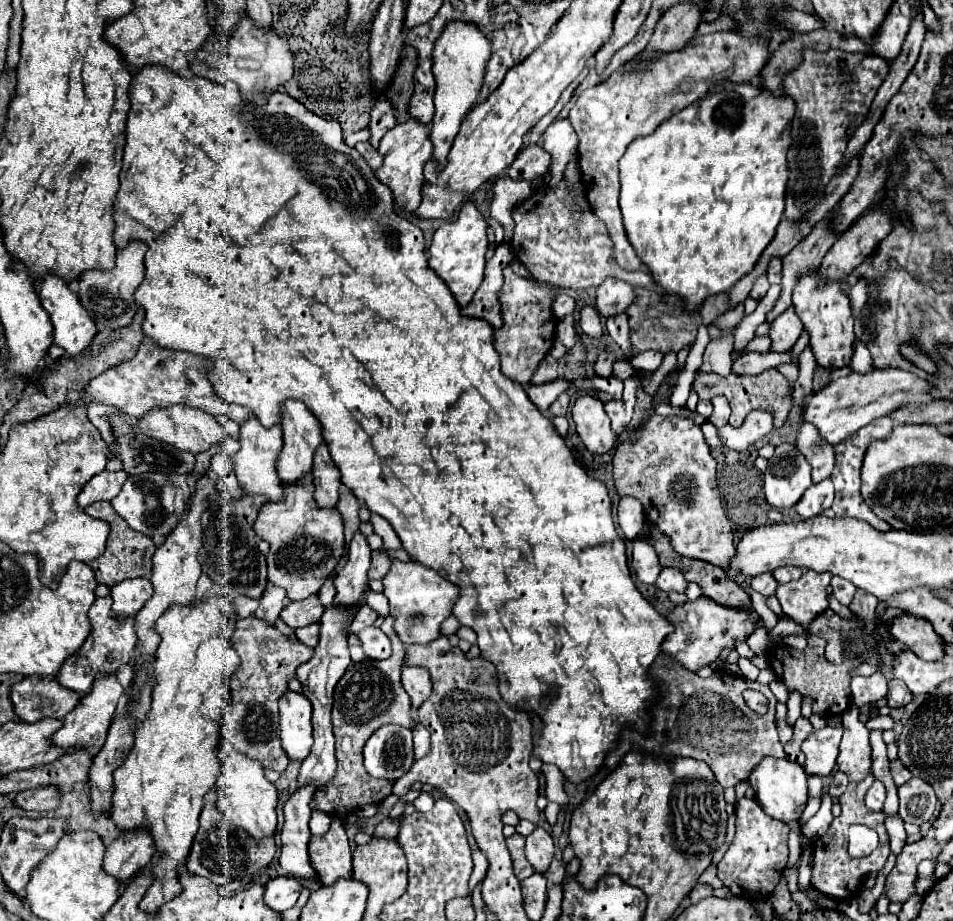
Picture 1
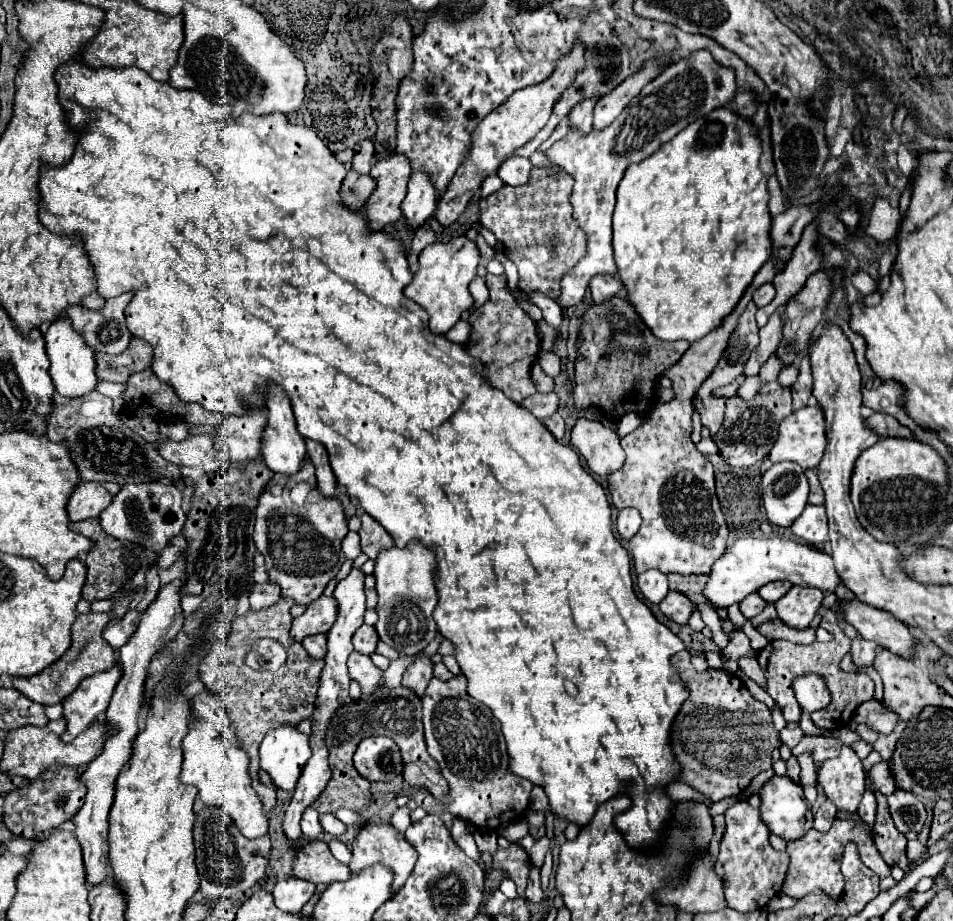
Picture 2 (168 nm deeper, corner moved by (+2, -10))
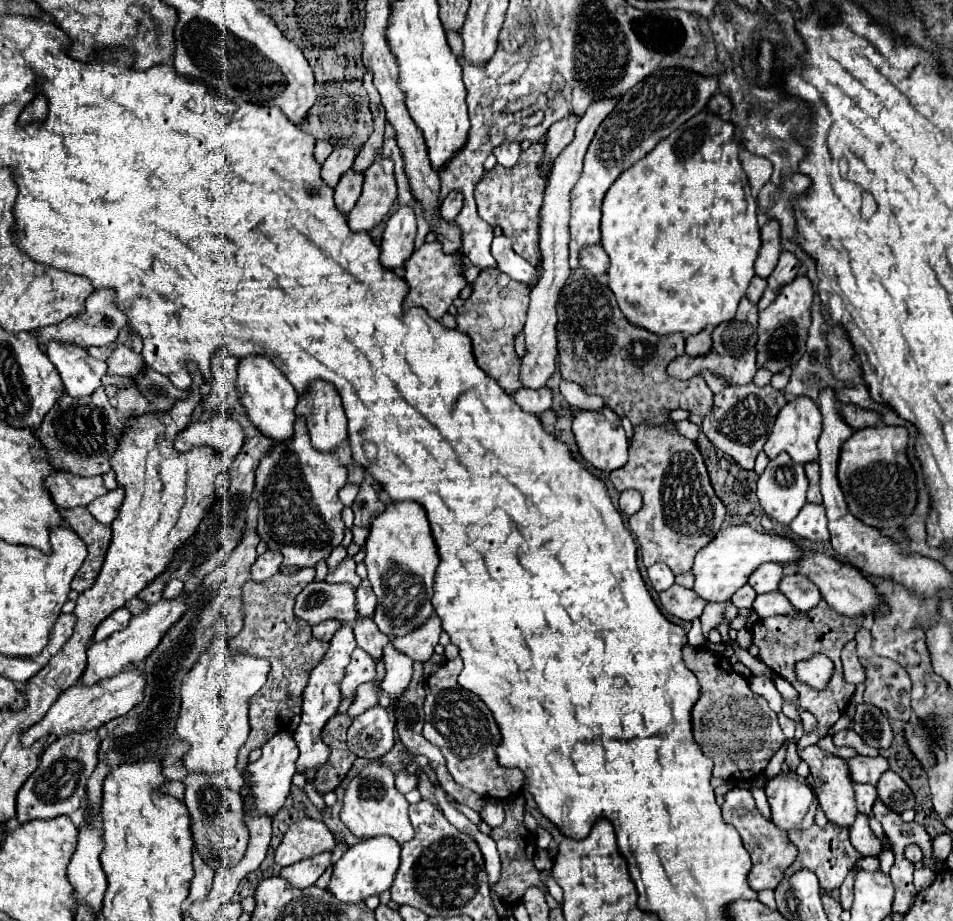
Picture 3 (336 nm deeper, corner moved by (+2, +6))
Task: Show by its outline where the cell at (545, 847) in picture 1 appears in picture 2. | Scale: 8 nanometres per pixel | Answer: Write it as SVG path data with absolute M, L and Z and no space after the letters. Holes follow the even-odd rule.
M532 864L530 866L530 876L528 876L528 888L526 888L526 900L528 902L540 902L542 900L542 886L540 886L540 866Z

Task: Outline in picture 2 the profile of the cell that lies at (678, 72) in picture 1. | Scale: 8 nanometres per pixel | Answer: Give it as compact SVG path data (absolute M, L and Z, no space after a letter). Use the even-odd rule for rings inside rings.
M696 50L692 56L688 56L688 60L670 64L660 76L656 76L608 128L590 130L588 134L580 132L578 128L570 128L562 140L552 144L552 148L546 152L548 158L562 166L576 182L572 190L572 206L574 218L588 232L588 254L562 278L562 294L558 302L546 298L544 294L540 296L538 292L527 293L529 299L544 312L546 324L560 328L560 306L568 308L580 302L592 276L604 272L616 274L616 262L612 256L612 212L616 204L616 188L628 164L644 160L690 122L706 116L714 108L726 106L736 92L736 72L732 72L728 66L720 66L720 62L716 62L708 50Z

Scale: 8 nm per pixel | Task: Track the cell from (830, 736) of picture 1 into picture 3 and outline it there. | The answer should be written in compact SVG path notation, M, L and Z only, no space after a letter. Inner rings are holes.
M842 730L834 736L834 746L850 746L854 748L860 756L878 756L879 750L876 748L868 748L862 744L862 740L858 740L858 736L852 730Z

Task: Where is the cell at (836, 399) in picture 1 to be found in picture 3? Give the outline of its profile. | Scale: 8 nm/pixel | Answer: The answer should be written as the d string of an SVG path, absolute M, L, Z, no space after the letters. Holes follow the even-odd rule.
M800 396L800 398L794 398L790 400L778 414L776 418L776 424L772 428L772 434L768 436L768 442L764 444L764 454L774 460L780 452L786 452L790 454L790 458L796 462L796 464L808 464L808 462L816 462L818 460L818 448L816 448L816 442L818 442L818 436L822 432L822 416L820 416L820 410L816 406L814 400L806 398L806 396Z

